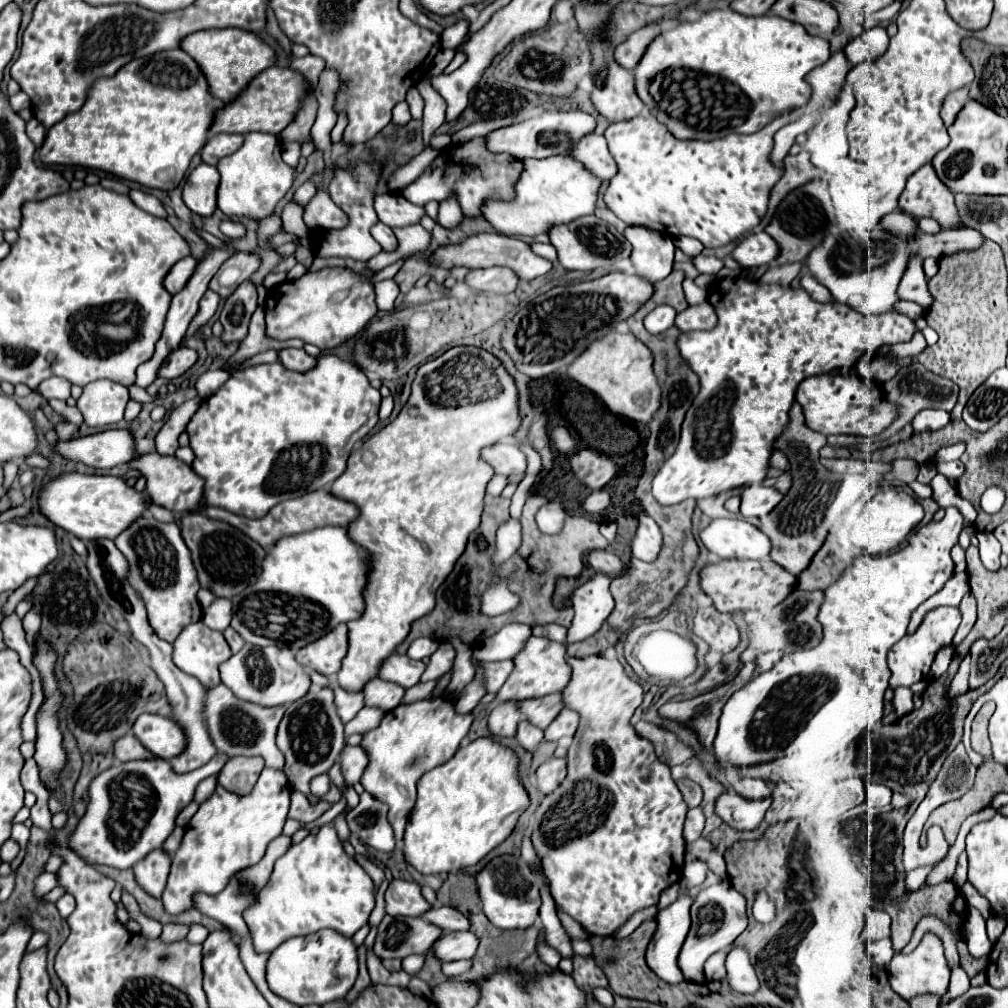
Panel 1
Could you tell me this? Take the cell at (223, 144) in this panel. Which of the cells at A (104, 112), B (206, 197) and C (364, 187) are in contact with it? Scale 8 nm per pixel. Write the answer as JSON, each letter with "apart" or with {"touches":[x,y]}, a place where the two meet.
{"A":{"touches":[204,144]},"B":{"touches":[209,164]},"C":"apart"}

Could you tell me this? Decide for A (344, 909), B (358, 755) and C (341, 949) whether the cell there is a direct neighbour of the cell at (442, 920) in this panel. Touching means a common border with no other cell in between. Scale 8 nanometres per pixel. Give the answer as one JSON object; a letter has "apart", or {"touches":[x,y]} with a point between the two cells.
{"A":"apart","B":"apart","C":"apart"}

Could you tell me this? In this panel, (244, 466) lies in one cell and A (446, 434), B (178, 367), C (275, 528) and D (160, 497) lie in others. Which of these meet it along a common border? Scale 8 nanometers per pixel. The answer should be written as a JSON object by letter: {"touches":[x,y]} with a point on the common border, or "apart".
{"A":{"touches":[347,461]},"B":"apart","C":{"touches":[268,510]},"D":{"touches":[204,482]}}

